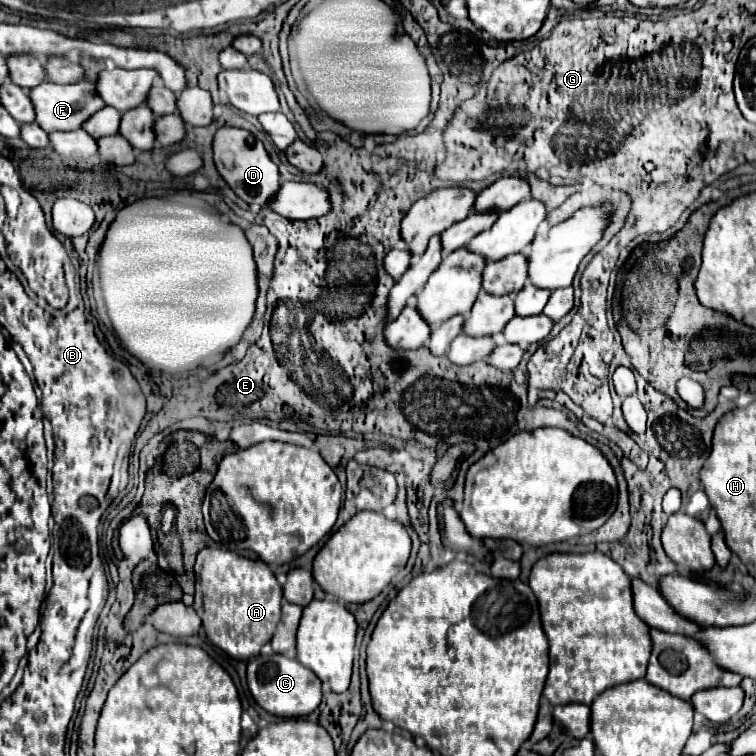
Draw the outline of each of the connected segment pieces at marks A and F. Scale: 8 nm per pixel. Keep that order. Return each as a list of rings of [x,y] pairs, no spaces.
[[[205,547],[194,565],[196,595],[194,609],[202,619],[206,637],[234,659],[248,661],[266,645],[280,619],[282,587],[274,573],[259,559],[249,559],[236,551]]]
[[[82,79],[78,83],[72,83],[72,85],[56,85],[56,83],[44,81],[38,87],[30,89],[28,97],[30,97],[30,101],[34,105],[34,111],[36,111],[36,123],[46,133],[52,133],[52,131],[74,131],[94,111],[104,107],[102,99],[98,99],[98,93],[94,91],[94,83],[90,83],[86,79]]]

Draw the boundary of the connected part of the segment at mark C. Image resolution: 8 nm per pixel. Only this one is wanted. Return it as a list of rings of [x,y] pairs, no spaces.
[[[280,653],[258,655],[256,659],[248,661],[248,689],[254,701],[272,715],[308,715],[322,701],[320,679],[310,669],[302,667],[296,659],[288,659]]]

